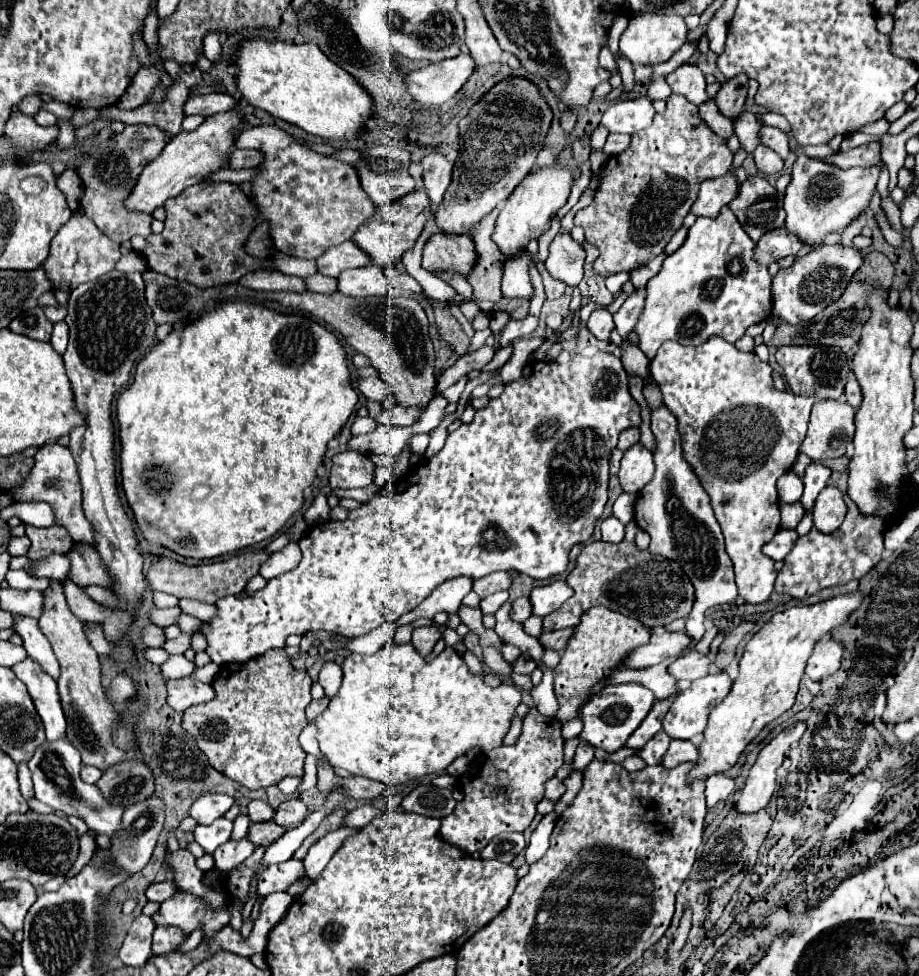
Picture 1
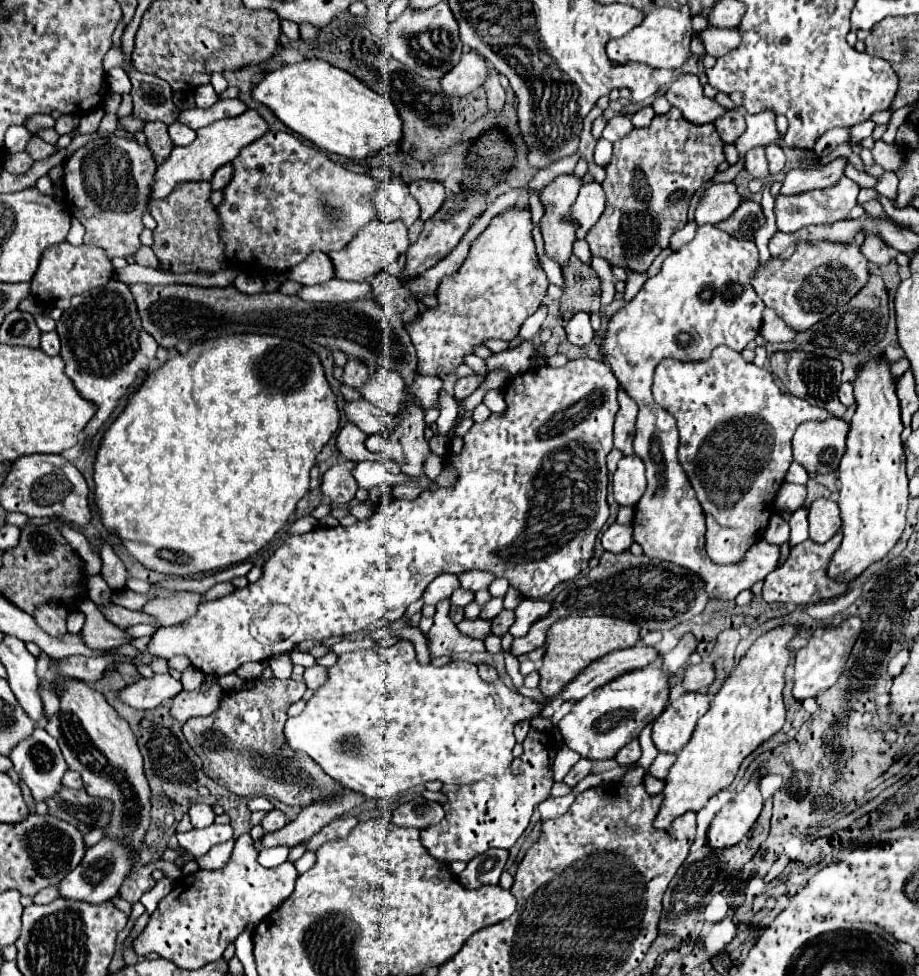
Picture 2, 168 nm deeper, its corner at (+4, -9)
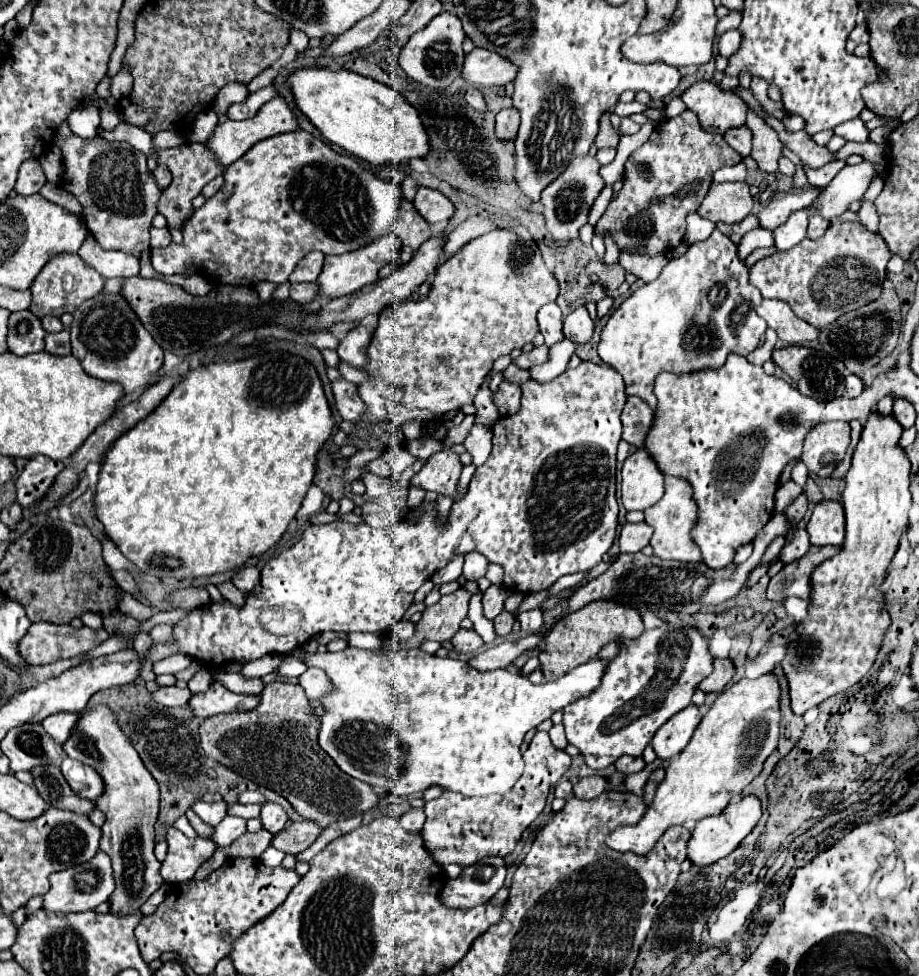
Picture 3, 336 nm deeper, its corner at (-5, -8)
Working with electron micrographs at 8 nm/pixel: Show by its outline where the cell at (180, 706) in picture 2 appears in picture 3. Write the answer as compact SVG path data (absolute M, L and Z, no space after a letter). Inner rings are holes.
M211 683L209 691L197 693L191 697L189 707L199 719L207 719L211 715L231 713L231 711L249 711L255 709L261 701L261 695L243 695L225 689L219 683Z

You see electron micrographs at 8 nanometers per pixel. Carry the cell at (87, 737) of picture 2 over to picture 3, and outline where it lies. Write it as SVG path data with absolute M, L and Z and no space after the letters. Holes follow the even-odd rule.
M93 707L83 713L71 739L63 745L71 759L91 765L105 779L105 793L97 799L97 807L107 815L103 825L101 851L113 861L115 891L109 899L113 915L133 915L139 907L163 885L159 873L159 861L153 853L153 825L159 813L159 785L153 775L145 769L139 755L135 755L133 745L121 733L117 717L105 707Z

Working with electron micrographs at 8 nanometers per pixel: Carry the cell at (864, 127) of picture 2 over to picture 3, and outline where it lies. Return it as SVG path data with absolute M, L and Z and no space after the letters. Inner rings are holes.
M853 119L853 121L847 121L847 123L841 123L837 129L835 129L835 135L841 135L845 137L847 141L853 142L865 142L867 135L870 131L865 129L865 123L861 119Z

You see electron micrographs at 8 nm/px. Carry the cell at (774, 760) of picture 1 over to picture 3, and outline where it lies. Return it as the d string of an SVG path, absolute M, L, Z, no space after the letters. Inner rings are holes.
M749 795L749 797L743 797L739 803L727 805L727 809L721 815L701 819L691 833L691 839L687 845L687 859L695 867L707 867L717 859L727 857L753 831L759 817L761 817L761 803L755 795Z

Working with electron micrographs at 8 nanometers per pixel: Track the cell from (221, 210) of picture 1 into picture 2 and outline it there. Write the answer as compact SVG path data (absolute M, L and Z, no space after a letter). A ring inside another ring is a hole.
M186 182L176 186L168 198L150 204L150 214L158 222L152 244L152 250L160 262L158 270L170 274L212 274L222 270L226 264L226 254L220 238L220 214L210 202L210 194L210 182Z

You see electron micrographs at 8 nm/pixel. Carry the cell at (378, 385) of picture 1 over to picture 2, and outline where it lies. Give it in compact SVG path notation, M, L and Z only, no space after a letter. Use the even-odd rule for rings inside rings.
M348 358L348 364L344 366L344 378L342 378L342 382L346 386L354 388L354 390L360 390L370 380L370 376L372 376L370 370L362 362L358 362L354 358Z

